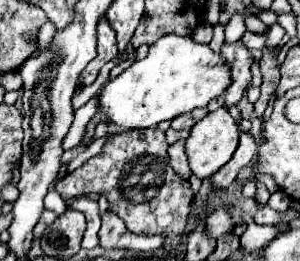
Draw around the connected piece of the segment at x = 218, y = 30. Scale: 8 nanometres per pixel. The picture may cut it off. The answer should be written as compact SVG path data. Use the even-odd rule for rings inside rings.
M220 23L212 26L213 29L213 37L209 43L210 48L216 52L220 53L221 47L224 44L224 29L225 27Z

